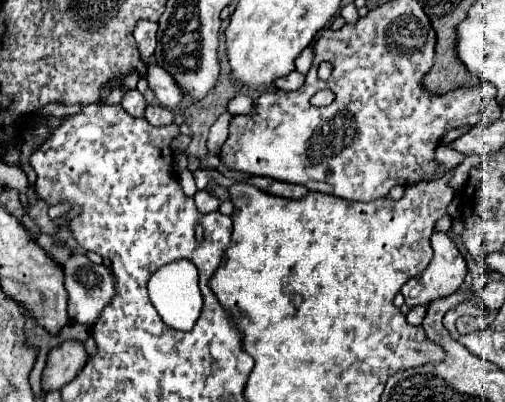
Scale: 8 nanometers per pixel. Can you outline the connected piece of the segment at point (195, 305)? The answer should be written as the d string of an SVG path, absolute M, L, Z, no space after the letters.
M178 260L172 264L162 266L160 270L156 270L148 282L148 290L150 290L150 300L154 304L154 308L158 310L158 314L164 318L164 322L176 330L192 330L192 326L196 326L196 320L200 316L200 310L203 307L203 298L198 288L198 270L192 262L188 260Z

